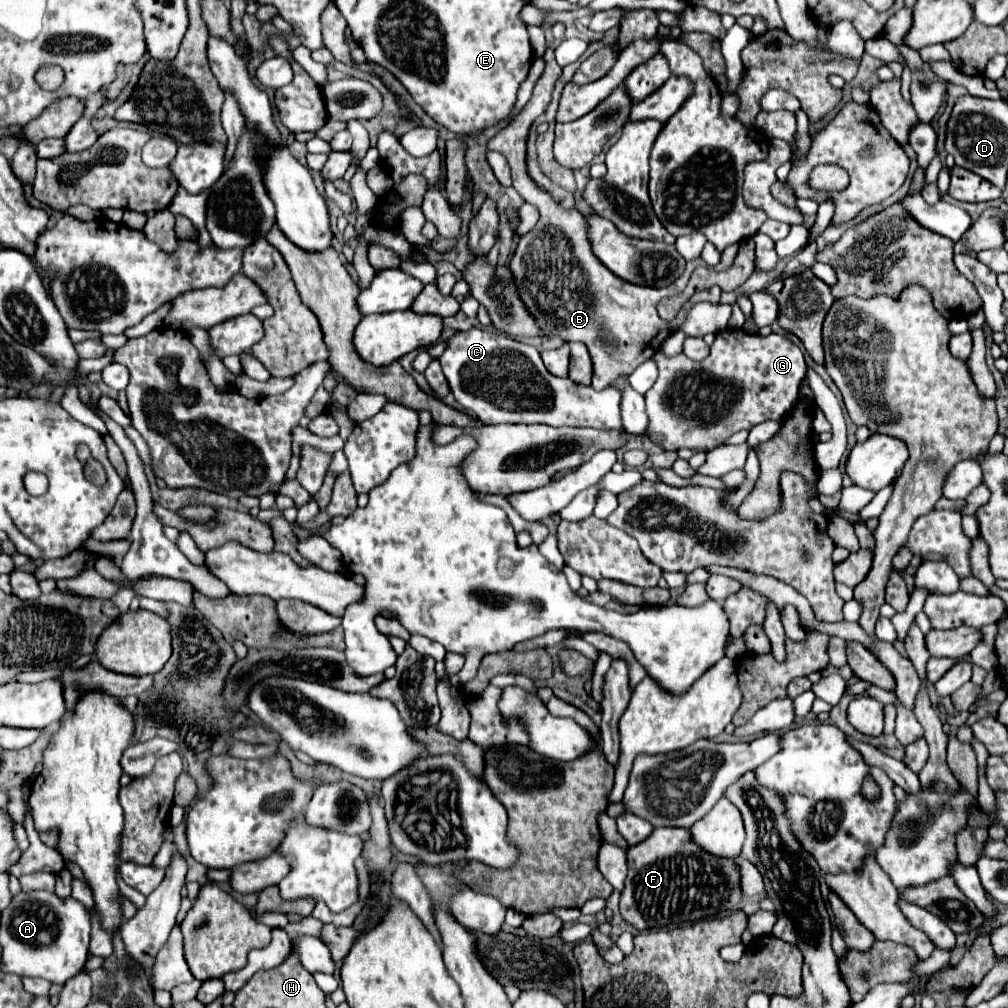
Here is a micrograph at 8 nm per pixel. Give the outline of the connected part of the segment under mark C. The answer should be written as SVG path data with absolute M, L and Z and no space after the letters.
M488 330L456 332L446 352L438 358L454 398L484 424L548 424L598 430L624 430L620 418L622 392L608 386L596 392L592 386L574 384L570 378L552 376L538 350Z

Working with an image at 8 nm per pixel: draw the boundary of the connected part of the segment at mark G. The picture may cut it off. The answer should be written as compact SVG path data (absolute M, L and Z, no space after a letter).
M722 330L716 334L710 356L702 362L694 362L684 354L666 358L660 352L656 352L654 360L658 364L660 376L656 384L646 392L646 410L650 418L646 436L650 436L664 450L714 450L716 446L722 446L732 434L748 426L756 426L766 420L782 420L792 410L792 404L798 400L798 384L800 378L804 378L806 374L802 350L790 338L774 332L762 338L758 334L746 334L742 330Z

